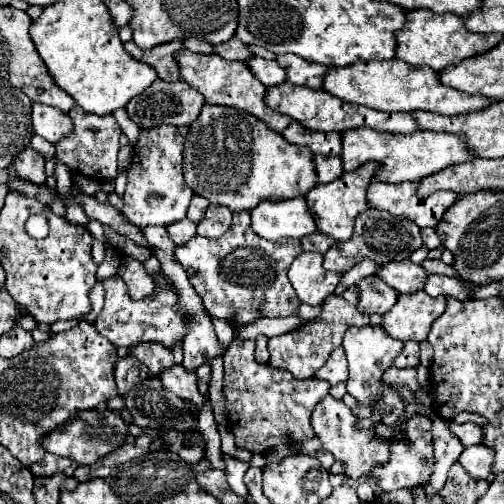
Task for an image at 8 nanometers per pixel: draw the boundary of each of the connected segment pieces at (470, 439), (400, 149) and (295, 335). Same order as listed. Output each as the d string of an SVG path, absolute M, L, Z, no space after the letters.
M452 420L448 422L450 432L464 444L464 446L472 446L472 444L480 444L484 440L484 432L480 426L476 424L454 424Z
M344 130L342 136L342 164L344 164L344 170L350 172L350 170L356 170L360 164L368 162L368 160L374 160L380 164L380 170L376 170L374 178L376 180L382 180L382 182L418 182L420 178L428 176L428 174L434 174L446 166L452 166L452 164L460 164L460 162L466 162L466 160L472 160L468 158L468 150L464 150L464 146L460 146L460 140L456 136L450 136L450 134L442 134L442 132L412 132L412 134L382 134L382 132L376 132L376 130Z
M352 286L352 290L346 290L342 296L328 296L326 302L322 304L322 316L316 320L306 322L304 326L300 326L294 332L282 334L282 336L274 336L268 342L268 352L270 352L270 360L268 364L272 368L282 368L292 372L296 378L312 378L316 370L320 370L328 356L332 354L332 350L336 350L342 344L342 336L348 328L352 326L366 326L368 324L368 316L360 314L356 310L358 304L358 288Z

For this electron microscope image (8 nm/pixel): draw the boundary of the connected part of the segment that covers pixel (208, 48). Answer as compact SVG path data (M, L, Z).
M196 38L184 40L184 48L186 48L186 50L192 50L192 52L196 52L196 54L212 54L212 44L200 42L200 40L196 40Z

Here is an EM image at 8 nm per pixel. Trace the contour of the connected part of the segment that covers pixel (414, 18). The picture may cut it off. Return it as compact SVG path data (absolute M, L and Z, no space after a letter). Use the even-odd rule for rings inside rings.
M410 10L406 12L406 24L394 32L396 34L396 58L412 66L430 66L432 70L444 70L448 64L462 62L464 58L482 54L494 48L502 36L500 34L474 34L464 28L464 22L456 14L432 14L430 10Z

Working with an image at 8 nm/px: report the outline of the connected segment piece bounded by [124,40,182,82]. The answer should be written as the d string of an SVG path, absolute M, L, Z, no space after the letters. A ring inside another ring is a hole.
M132 40L124 44L124 50L134 60L140 60L140 62L152 66L156 70L158 78L164 80L164 82L178 82L180 80L180 72L178 72L176 60L172 58L172 54L176 50L180 50L180 48L182 48L182 42L180 40L172 40L172 42L160 44L160 46L150 48L150 50L140 50Z

